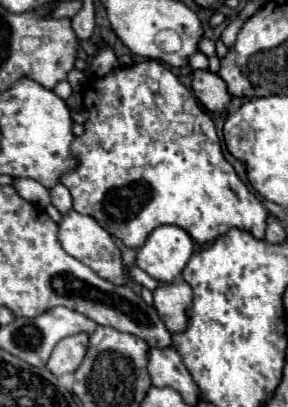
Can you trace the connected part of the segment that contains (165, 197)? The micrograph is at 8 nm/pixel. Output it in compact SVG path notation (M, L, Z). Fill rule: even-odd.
M141 61L131 67L119 67L107 77L89 79L81 95L89 119L85 133L71 145L79 157L79 167L61 177L77 213L97 219L101 227L133 249L143 247L149 233L159 225L177 225L199 245L215 241L215 237L221 237L233 227L249 231L255 239L265 239L267 209L223 157L211 117L165 65L159 61Z

